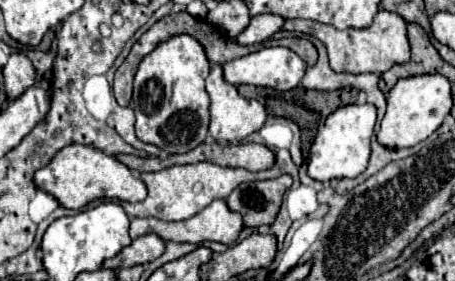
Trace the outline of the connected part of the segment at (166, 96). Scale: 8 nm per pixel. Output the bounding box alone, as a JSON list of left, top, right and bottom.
[131,35,209,153]

